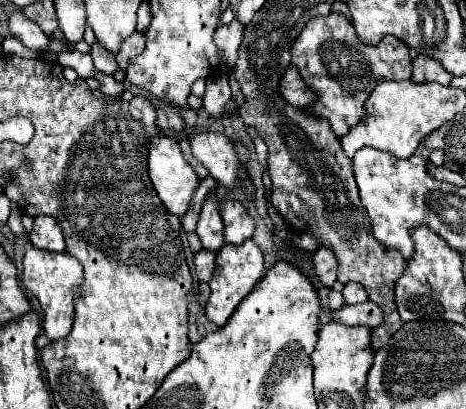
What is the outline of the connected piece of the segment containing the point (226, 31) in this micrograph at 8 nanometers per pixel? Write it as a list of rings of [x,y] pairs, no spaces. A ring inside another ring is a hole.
[[[236,18],[232,20],[232,24],[222,24],[216,28],[214,32],[214,42],[218,44],[218,48],[224,54],[224,66],[222,68],[232,68],[234,64],[234,56],[238,52],[238,46],[242,42],[242,32],[244,32],[244,24],[238,22]]]

